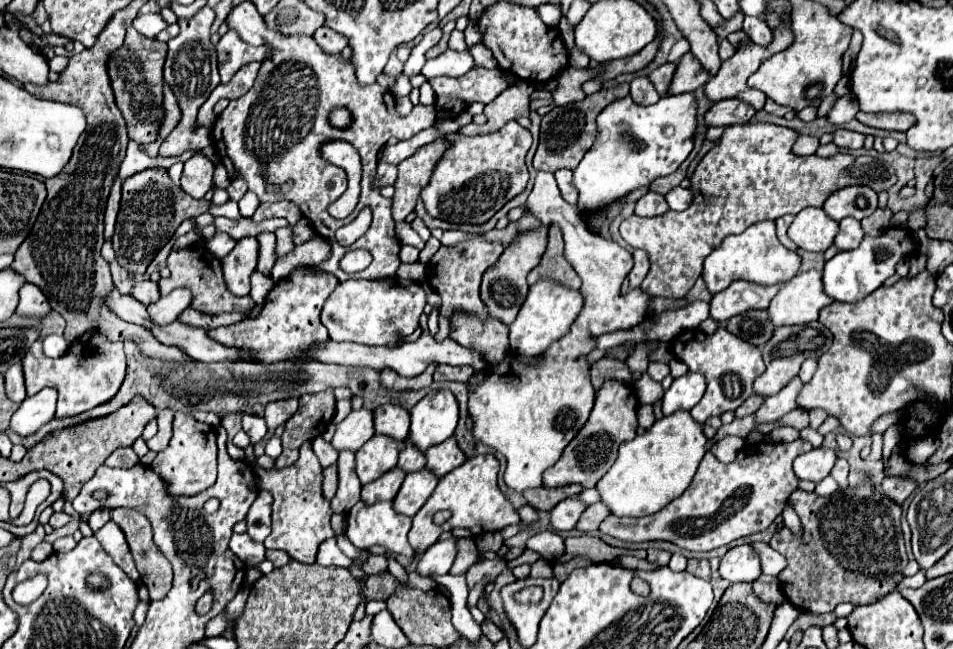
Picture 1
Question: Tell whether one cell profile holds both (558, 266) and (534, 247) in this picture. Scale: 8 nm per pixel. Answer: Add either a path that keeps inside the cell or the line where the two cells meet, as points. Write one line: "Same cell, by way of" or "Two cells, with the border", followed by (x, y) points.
Two cells, with the border (529, 285), (527, 281), (528, 274), (540, 263), (547, 248), (549, 240), (548, 226)

